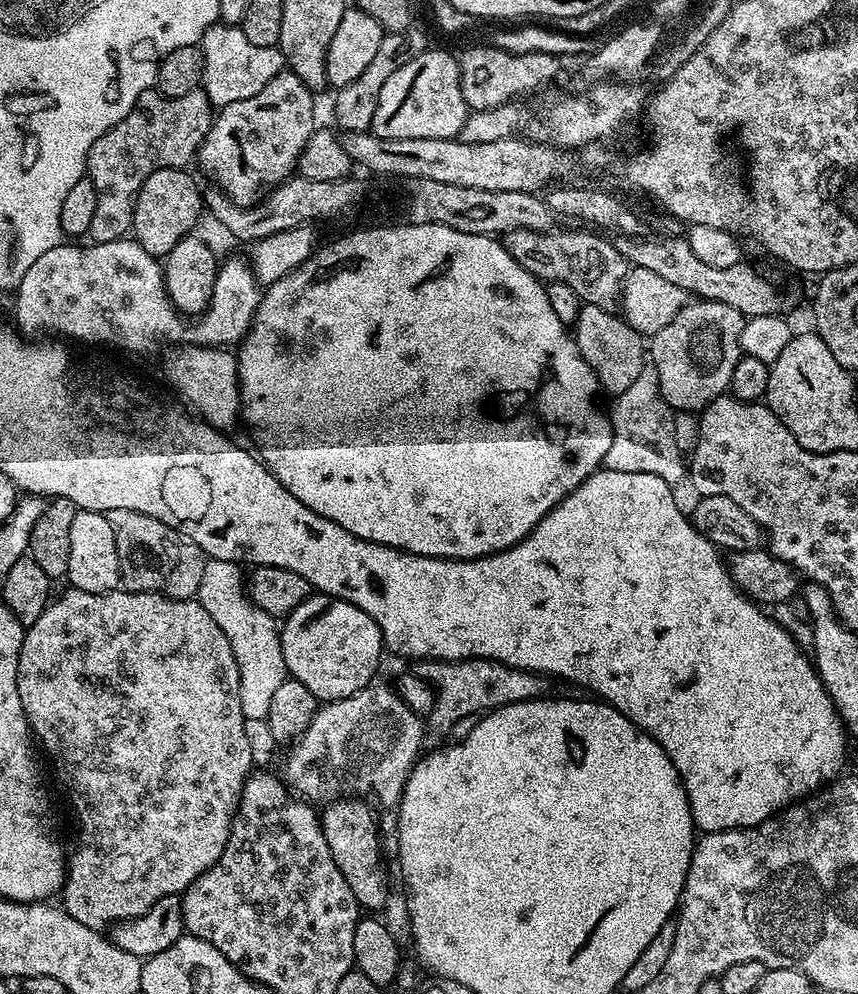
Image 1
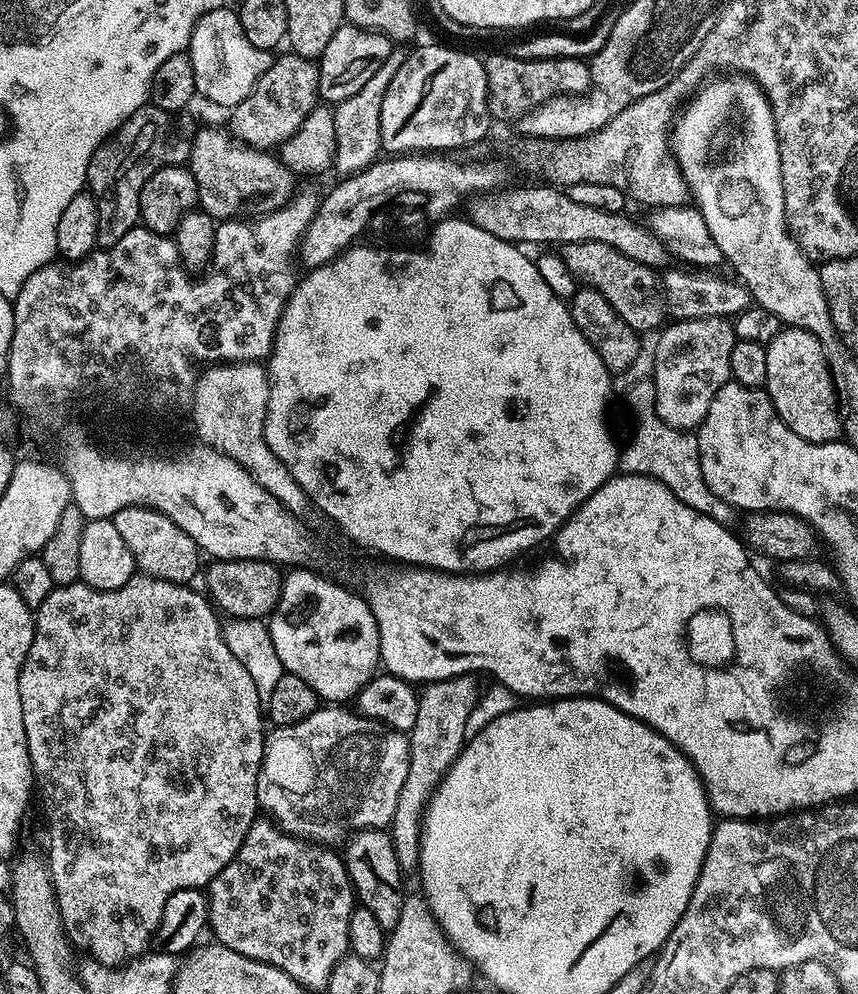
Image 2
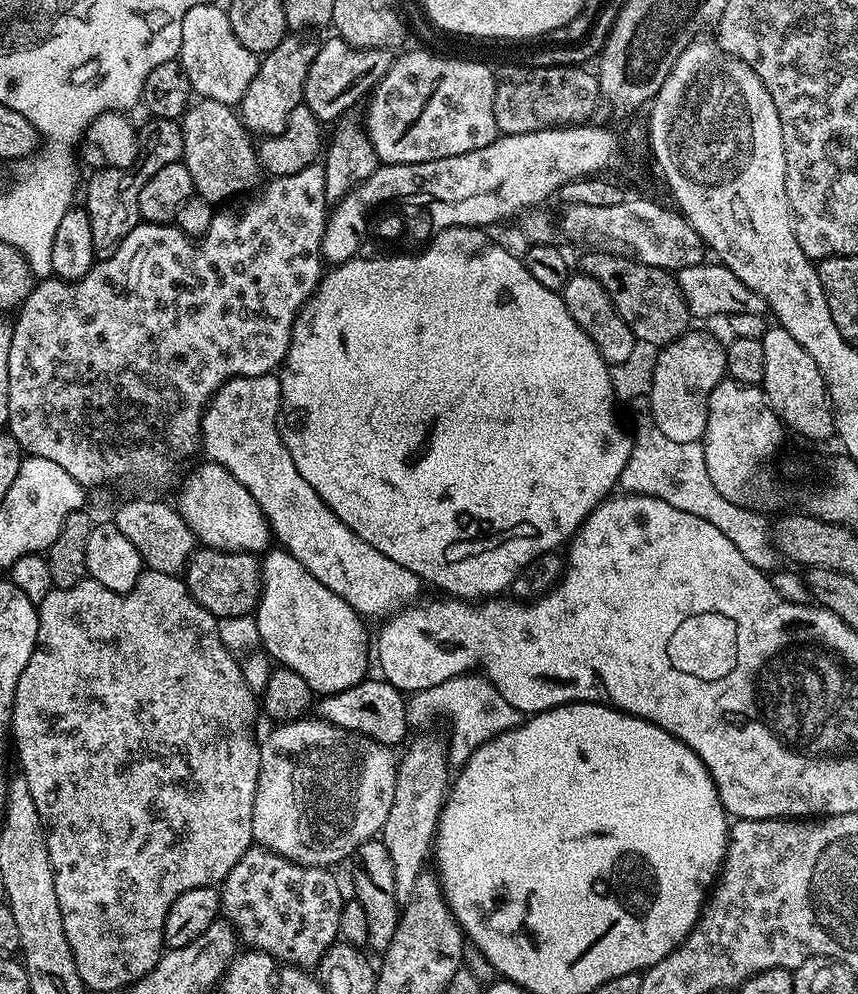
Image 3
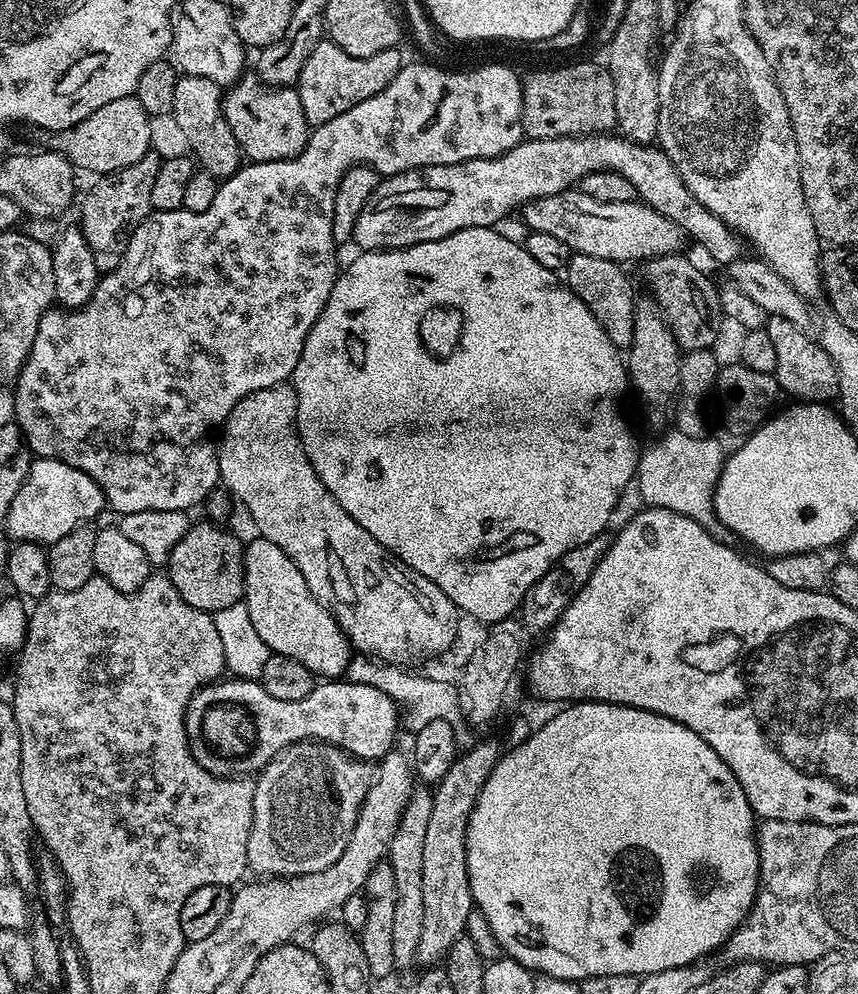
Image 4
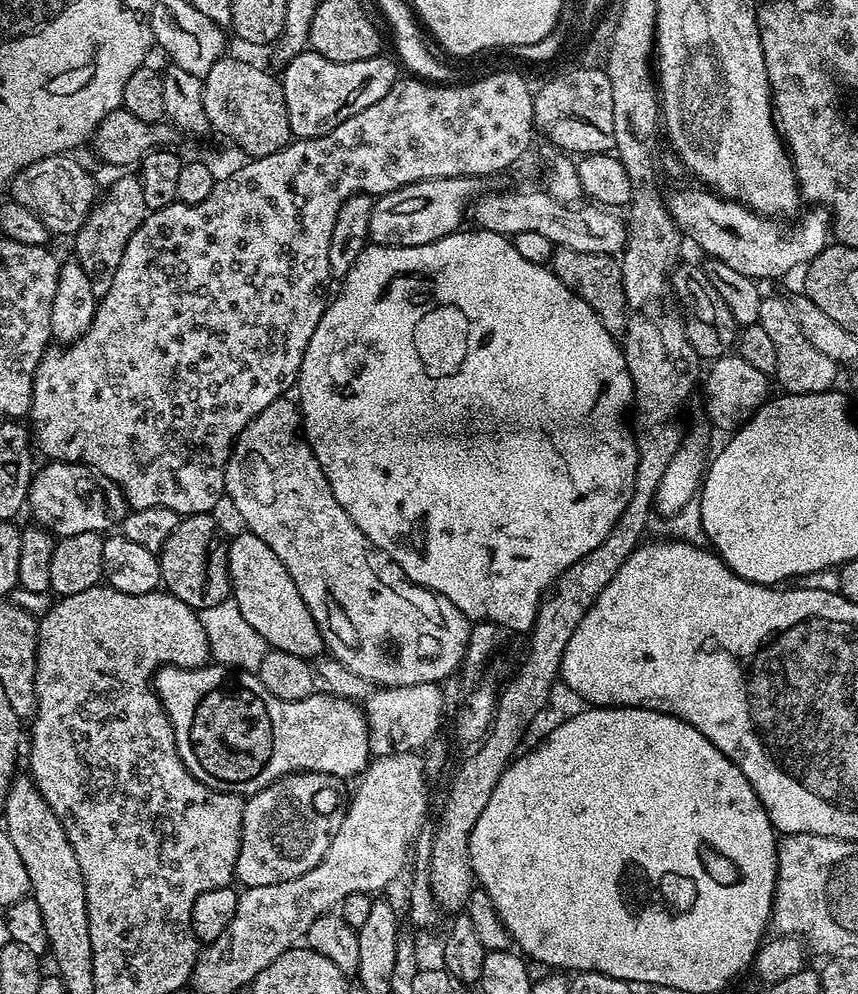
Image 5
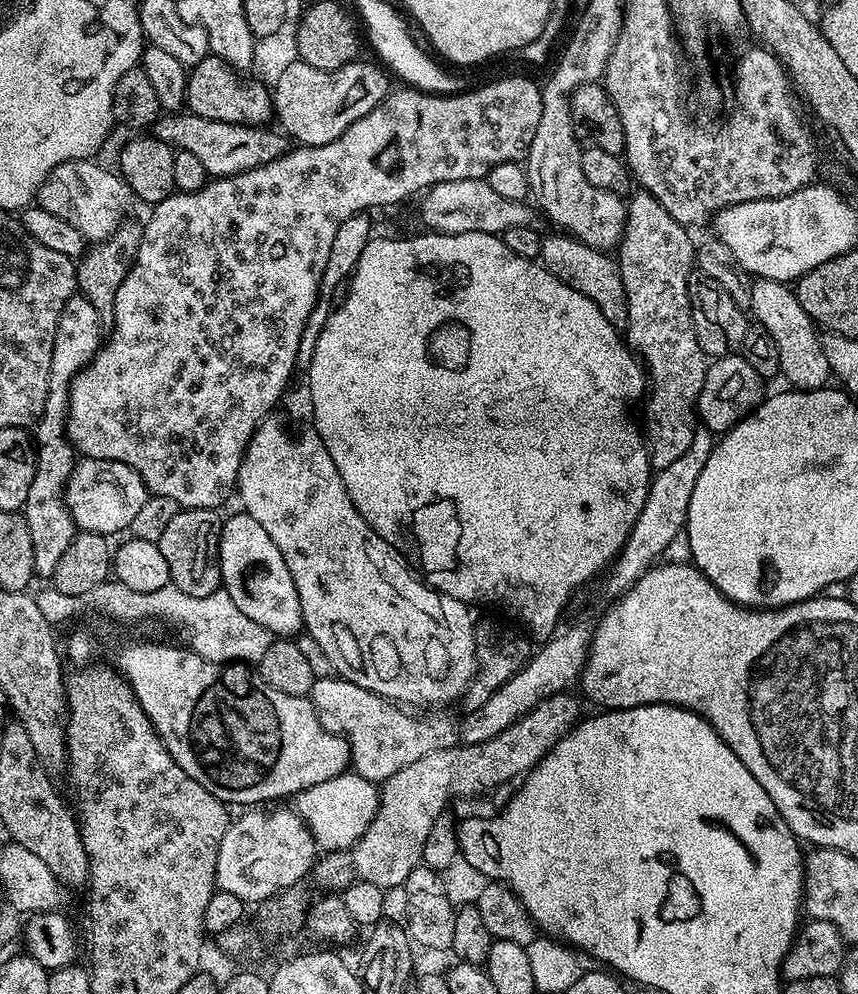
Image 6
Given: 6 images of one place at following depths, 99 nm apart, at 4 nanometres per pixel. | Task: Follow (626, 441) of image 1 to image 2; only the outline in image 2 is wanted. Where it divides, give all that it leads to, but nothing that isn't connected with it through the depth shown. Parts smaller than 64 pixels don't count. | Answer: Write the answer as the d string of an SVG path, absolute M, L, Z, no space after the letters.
M651 378L645 380L636 380L628 388L628 408L632 411L632 420L636 423L636 429L632 432L632 437L628 440L628 445L623 445L622 451L618 456L618 468L621 473L630 476L649 476L658 482L662 482L676 497L686 506L714 518L719 524L727 525L728 519L734 515L734 509L731 504L725 500L719 500L717 496L706 486L702 478L700 469L700 455L698 454L698 442L691 431L671 428L666 422L662 422L656 413L656 381Z

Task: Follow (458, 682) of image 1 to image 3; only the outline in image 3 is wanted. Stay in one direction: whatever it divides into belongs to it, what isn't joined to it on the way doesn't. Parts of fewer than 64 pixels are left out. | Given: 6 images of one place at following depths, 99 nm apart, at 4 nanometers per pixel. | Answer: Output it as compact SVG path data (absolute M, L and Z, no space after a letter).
M420 736L412 745L407 745L408 753L401 755L396 770L394 802L386 822L382 839L394 865L395 900L404 905L412 895L412 890L423 872L427 856L429 859L436 837L436 827L440 824L440 809L450 791L448 772L448 750L445 741L436 736Z

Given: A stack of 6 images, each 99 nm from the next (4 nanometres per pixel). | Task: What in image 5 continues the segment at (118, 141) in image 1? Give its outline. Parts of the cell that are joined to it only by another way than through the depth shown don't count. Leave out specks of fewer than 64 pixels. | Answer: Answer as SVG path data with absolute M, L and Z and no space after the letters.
M139 175L120 176L108 188L108 193L99 197L98 203L88 213L86 222L74 234L76 252L74 259L86 270L90 286L94 288L97 298L106 294L114 282L114 274L122 262L122 254L138 226L148 217L149 208L146 197L142 195L142 182Z

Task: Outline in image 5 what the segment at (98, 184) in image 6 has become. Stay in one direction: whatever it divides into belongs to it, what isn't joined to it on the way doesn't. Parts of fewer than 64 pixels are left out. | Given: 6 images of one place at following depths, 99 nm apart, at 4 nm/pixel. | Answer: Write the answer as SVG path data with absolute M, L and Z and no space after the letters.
M61 154L59 156L47 156L46 158L42 158L38 162L34 162L30 166L26 166L25 168L21 168L20 173L15 176L10 185L10 196L11 199L17 200L19 204L22 206L26 206L26 210L30 210L34 214L38 214L38 218L42 218L42 222L48 227L49 233L56 234L56 232L61 232L62 235L71 237L75 234L81 226L86 222L86 218L88 217L88 213L92 211L94 205L98 200L98 191L96 192L96 180L91 176L90 173L87 172L86 169L83 168L82 165L79 164L78 161L75 160L75 155L72 154Z

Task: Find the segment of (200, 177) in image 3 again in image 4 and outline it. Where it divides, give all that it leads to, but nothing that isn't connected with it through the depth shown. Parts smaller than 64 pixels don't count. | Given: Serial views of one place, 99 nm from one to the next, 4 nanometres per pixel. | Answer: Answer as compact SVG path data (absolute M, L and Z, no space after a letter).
M181 75L174 86L174 106L170 113L176 119L176 128L192 147L191 155L203 171L215 178L227 178L242 167L242 153L230 126L224 117L221 85L210 78Z

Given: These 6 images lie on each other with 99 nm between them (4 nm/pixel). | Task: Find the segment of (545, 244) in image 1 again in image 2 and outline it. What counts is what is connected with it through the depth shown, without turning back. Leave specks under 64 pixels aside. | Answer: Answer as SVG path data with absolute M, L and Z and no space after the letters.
M606 242L563 245L562 257L574 279L583 287L598 290L602 298L606 298L606 302L614 306L622 322L626 322L626 326L630 326L636 333L645 334L651 328L659 329L665 323L666 312L662 296L660 300L660 294L656 290L657 273L653 269L626 258L626 254L614 250L614 246L606 246Z

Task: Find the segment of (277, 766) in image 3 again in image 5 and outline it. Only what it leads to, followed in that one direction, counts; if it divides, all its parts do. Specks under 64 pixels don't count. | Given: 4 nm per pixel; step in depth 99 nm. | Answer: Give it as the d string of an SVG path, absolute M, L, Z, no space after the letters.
M289 772L262 791L247 797L244 800L244 825L240 831L240 853L236 859L235 879L241 880L244 888L270 886L280 880L298 878L318 866L332 845L334 820L332 824L331 818L320 812L316 805L316 795L325 792L328 796L336 796L340 792L340 784L337 777L327 776L325 772Z

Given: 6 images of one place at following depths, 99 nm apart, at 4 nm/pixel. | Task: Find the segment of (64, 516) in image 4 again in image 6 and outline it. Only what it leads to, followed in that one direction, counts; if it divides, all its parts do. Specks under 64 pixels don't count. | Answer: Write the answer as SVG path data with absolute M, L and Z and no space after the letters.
M80 458L75 461L72 473L68 479L66 489L66 503L72 520L81 532L97 532L106 537L111 537L112 532L124 532L134 522L134 514L146 506L150 493L148 487L136 471L122 463L112 463L110 460L94 460Z

